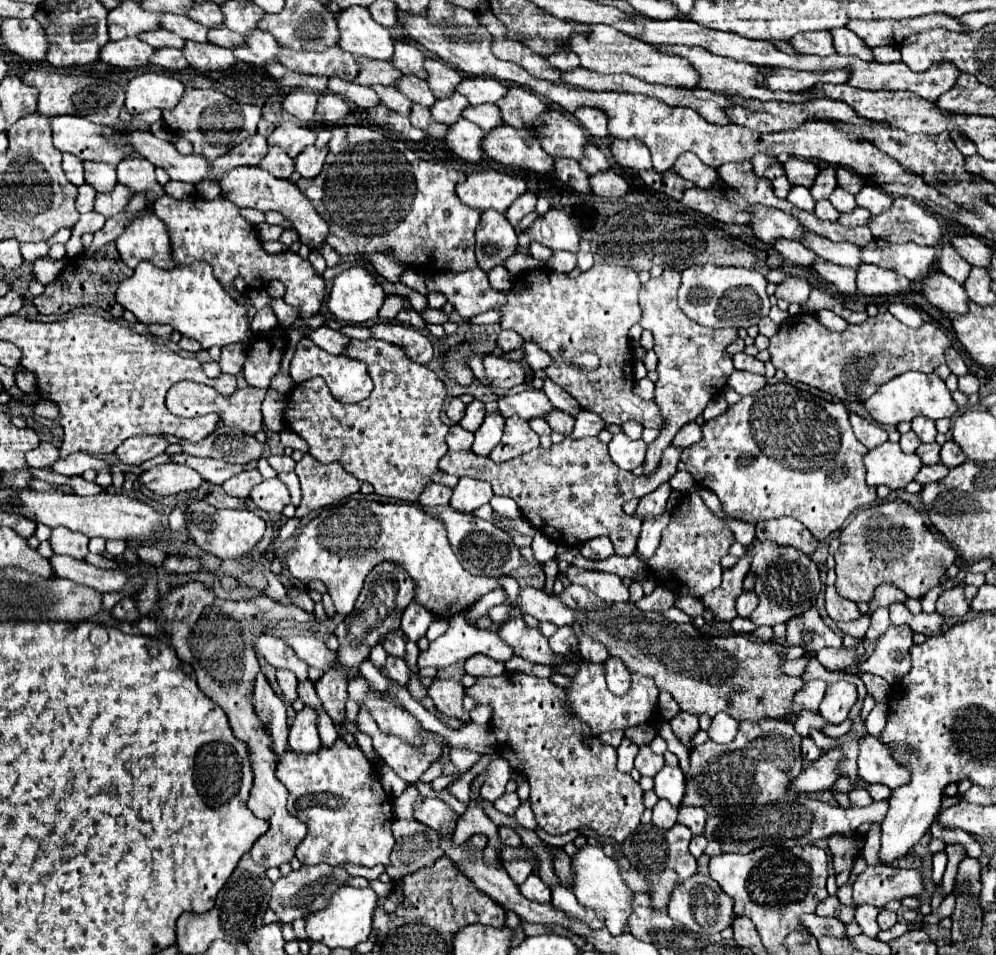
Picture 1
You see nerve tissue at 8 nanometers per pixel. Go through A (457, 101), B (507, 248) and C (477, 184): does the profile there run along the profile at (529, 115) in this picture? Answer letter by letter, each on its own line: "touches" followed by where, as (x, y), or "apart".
A: apart
B: apart
C: apart

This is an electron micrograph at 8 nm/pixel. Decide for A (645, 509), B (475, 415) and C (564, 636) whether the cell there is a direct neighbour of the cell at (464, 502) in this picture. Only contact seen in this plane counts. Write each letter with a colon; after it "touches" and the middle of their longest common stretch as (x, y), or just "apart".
A: apart
B: apart
C: apart

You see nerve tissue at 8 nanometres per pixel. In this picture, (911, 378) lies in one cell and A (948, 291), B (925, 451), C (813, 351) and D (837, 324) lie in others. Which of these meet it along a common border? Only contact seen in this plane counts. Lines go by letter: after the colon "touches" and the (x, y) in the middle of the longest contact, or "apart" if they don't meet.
A: apart
B: apart
C: touches (894, 377)
D: apart

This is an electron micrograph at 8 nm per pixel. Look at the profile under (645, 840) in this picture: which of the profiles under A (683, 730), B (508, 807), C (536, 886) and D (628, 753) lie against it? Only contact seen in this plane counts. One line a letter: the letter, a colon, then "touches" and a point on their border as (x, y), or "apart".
A: apart
B: apart
C: apart
D: apart

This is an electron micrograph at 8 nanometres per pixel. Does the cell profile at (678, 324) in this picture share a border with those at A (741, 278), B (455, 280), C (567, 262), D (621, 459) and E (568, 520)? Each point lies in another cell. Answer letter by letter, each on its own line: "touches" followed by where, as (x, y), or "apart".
A: touches (690, 317)
B: touches (660, 413)
C: apart
D: touches (644, 455)
E: touches (658, 463)

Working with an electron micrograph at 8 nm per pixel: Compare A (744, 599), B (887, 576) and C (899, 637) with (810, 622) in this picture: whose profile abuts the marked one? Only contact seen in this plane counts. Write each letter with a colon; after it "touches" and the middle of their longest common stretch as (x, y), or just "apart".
A: apart
B: apart
C: apart

